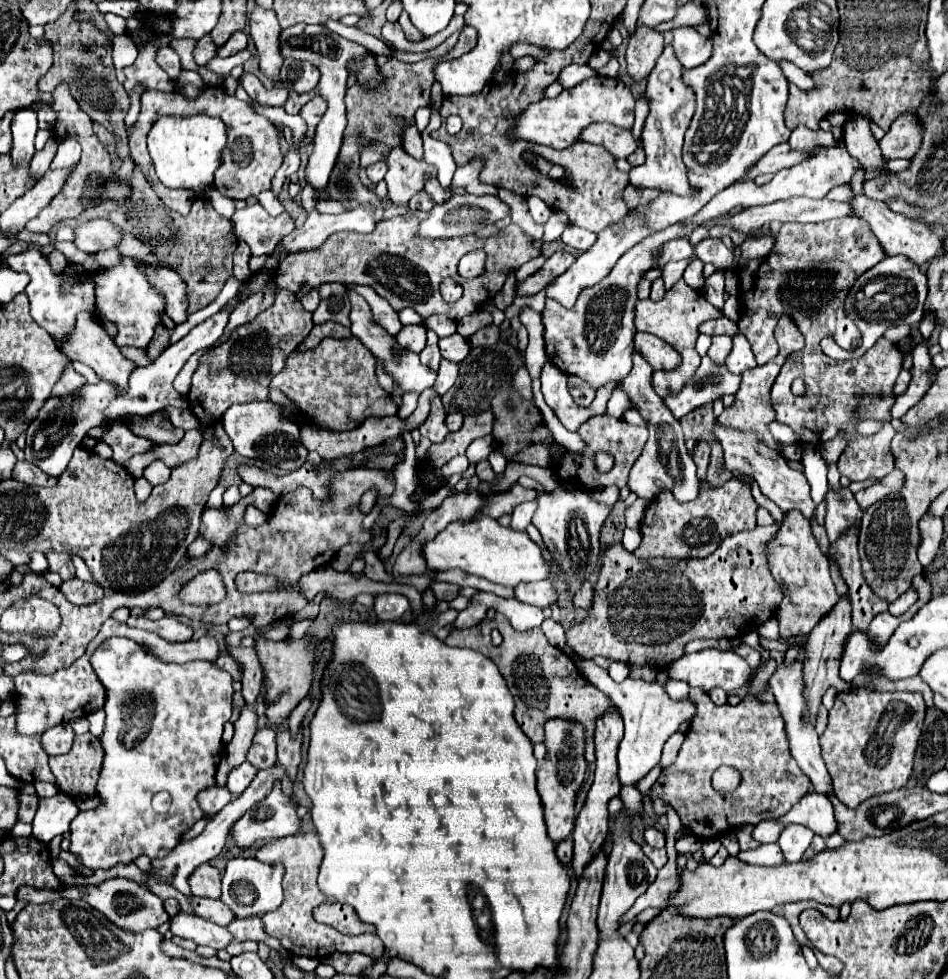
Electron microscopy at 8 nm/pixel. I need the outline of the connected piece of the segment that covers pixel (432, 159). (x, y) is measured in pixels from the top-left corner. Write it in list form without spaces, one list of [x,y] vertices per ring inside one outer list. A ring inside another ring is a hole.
[[[433,112],[430,122],[422,133],[423,147],[425,147],[425,161],[429,165],[437,167],[437,179],[443,187],[449,187],[453,181],[453,173],[457,169],[451,147],[447,147],[447,143],[437,141],[431,137],[431,130],[437,130],[441,126],[440,112]]]

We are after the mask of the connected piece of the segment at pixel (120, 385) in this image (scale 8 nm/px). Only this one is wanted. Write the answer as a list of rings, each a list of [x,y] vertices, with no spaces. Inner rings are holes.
[[[83,313],[79,315],[77,319],[77,327],[75,331],[71,333],[71,337],[67,339],[67,343],[63,343],[63,347],[59,347],[63,353],[67,353],[67,357],[71,361],[81,361],[85,365],[89,365],[97,375],[99,379],[115,385],[121,393],[127,391],[129,387],[129,375],[133,373],[133,369],[137,367],[133,361],[129,361],[127,357],[121,355],[119,347],[113,343],[113,339],[107,335],[107,331],[103,329],[103,325],[97,321],[97,319],[91,319],[91,315]]]

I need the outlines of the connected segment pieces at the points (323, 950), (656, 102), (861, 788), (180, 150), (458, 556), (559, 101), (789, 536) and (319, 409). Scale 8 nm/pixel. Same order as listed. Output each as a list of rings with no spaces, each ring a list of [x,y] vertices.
[[[305,833],[305,835],[295,835],[295,837],[285,837],[277,839],[273,843],[265,843],[263,847],[257,849],[257,859],[265,863],[283,863],[285,865],[285,877],[283,877],[283,891],[285,891],[285,901],[277,911],[263,913],[263,929],[267,935],[275,937],[283,949],[287,949],[291,955],[307,955],[307,957],[325,957],[329,953],[365,953],[369,957],[379,955],[383,951],[379,937],[375,933],[363,933],[363,935],[341,935],[329,925],[321,925],[313,919],[311,911],[321,905],[335,901],[327,895],[321,893],[317,885],[317,873],[319,865],[323,861],[323,845],[319,841],[317,833]]]
[[[665,45],[661,57],[657,59],[657,65],[647,77],[645,99],[649,103],[649,115],[641,131],[641,143],[647,159],[641,167],[629,171],[629,181],[631,185],[641,189],[659,189],[677,195],[691,195],[691,187],[687,183],[687,169],[683,167],[681,159],[681,147],[683,147],[683,135],[695,113],[695,93],[683,81],[683,65],[675,57],[671,45]]]
[[[863,687],[835,697],[827,729],[821,735],[821,755],[833,779],[835,797],[843,805],[855,809],[863,799],[901,789],[909,781],[925,709],[921,693],[907,691],[879,693]]]
[[[209,115],[161,117],[149,131],[147,143],[157,177],[163,185],[175,189],[205,191],[209,185],[213,185],[213,175],[219,167],[221,149],[227,143],[227,129],[221,119]]]
[[[479,515],[473,523],[455,521],[431,543],[427,543],[427,567],[435,571],[461,569],[505,587],[517,587],[519,583],[543,581],[551,577],[551,563],[545,561],[541,547],[531,541],[525,531],[501,527],[487,515]]]
[[[597,75],[597,77],[577,83],[571,89],[565,89],[555,99],[541,99],[533,103],[531,107],[527,107],[515,119],[515,129],[511,129],[511,137],[549,145],[553,149],[567,149],[575,145],[577,141],[581,141],[581,133],[585,127],[597,121],[615,123],[619,127],[633,127],[635,99],[623,81]]]
[[[799,511],[787,513],[781,531],[777,537],[771,541],[769,547],[769,569],[779,581],[779,585],[785,591],[785,601],[789,599],[791,603],[781,603],[777,609],[777,619],[779,619],[779,629],[783,639],[791,637],[803,637],[809,635],[811,629],[831,613],[831,609],[839,603],[839,595],[835,591],[835,585],[829,575],[829,561],[821,553],[813,533],[809,519],[799,515]]]
[[[357,337],[323,339],[319,347],[311,351],[293,351],[287,357],[283,371],[271,381],[271,389],[279,389],[291,397],[299,405],[301,413],[307,413],[313,423],[331,431],[347,431],[363,423],[367,417],[397,415],[397,405],[391,395],[377,383],[375,357],[357,341]]]

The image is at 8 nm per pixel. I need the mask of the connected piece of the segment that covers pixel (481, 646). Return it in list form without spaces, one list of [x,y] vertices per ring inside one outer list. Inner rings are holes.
[[[483,619],[481,625],[475,625],[471,629],[455,629],[449,633],[445,639],[445,645],[451,647],[467,647],[481,651],[483,655],[491,657],[495,665],[499,667],[501,675],[507,681],[507,687],[515,699],[515,719],[523,733],[533,741],[541,743],[543,741],[543,725],[547,719],[553,717],[565,717],[571,721],[579,721],[587,729],[587,761],[595,761],[595,747],[593,747],[593,731],[595,731],[595,721],[603,717],[607,711],[615,709],[615,703],[601,693],[597,687],[593,687],[575,667],[573,659],[563,655],[561,649],[549,645],[547,637],[543,635],[541,627],[529,629],[529,631],[515,631],[507,621],[497,621],[495,619]],[[499,629],[503,635],[503,643],[495,647],[491,643],[491,631]]]

